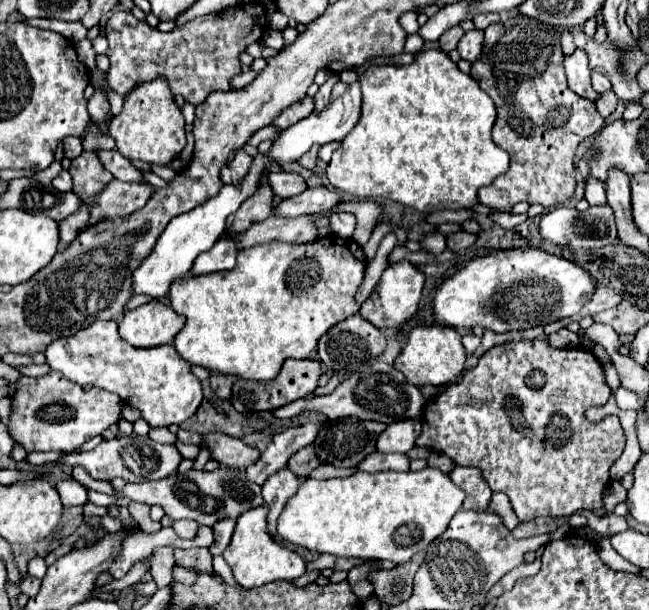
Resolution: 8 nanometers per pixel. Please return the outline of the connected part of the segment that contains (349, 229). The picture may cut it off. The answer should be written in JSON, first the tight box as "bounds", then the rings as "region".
{"bounds":[330,212,356,238],"region":[[[340,212],[340,214],[332,214],[330,216],[330,224],[332,224],[332,232],[338,234],[340,238],[350,238],[356,226],[356,218],[352,214]]]}

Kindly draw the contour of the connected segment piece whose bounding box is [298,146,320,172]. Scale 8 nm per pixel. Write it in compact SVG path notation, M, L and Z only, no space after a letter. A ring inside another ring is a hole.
M312 146L312 148L298 160L298 164L300 164L302 168L314 172L314 170L316 170L316 160L318 160L318 148L320 148L320 146Z

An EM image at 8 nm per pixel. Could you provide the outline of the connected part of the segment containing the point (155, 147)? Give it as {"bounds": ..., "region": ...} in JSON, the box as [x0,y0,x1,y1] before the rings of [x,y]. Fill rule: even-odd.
{"bounds":[108,76,186,166],"region":[[[164,76],[144,84],[136,84],[136,88],[132,88],[128,96],[124,96],[122,112],[108,122],[108,136],[114,138],[116,150],[130,160],[144,160],[166,166],[182,152],[186,144],[184,116],[174,102]]]}

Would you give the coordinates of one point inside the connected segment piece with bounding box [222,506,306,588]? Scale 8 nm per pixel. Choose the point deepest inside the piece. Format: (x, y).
(255, 559)

